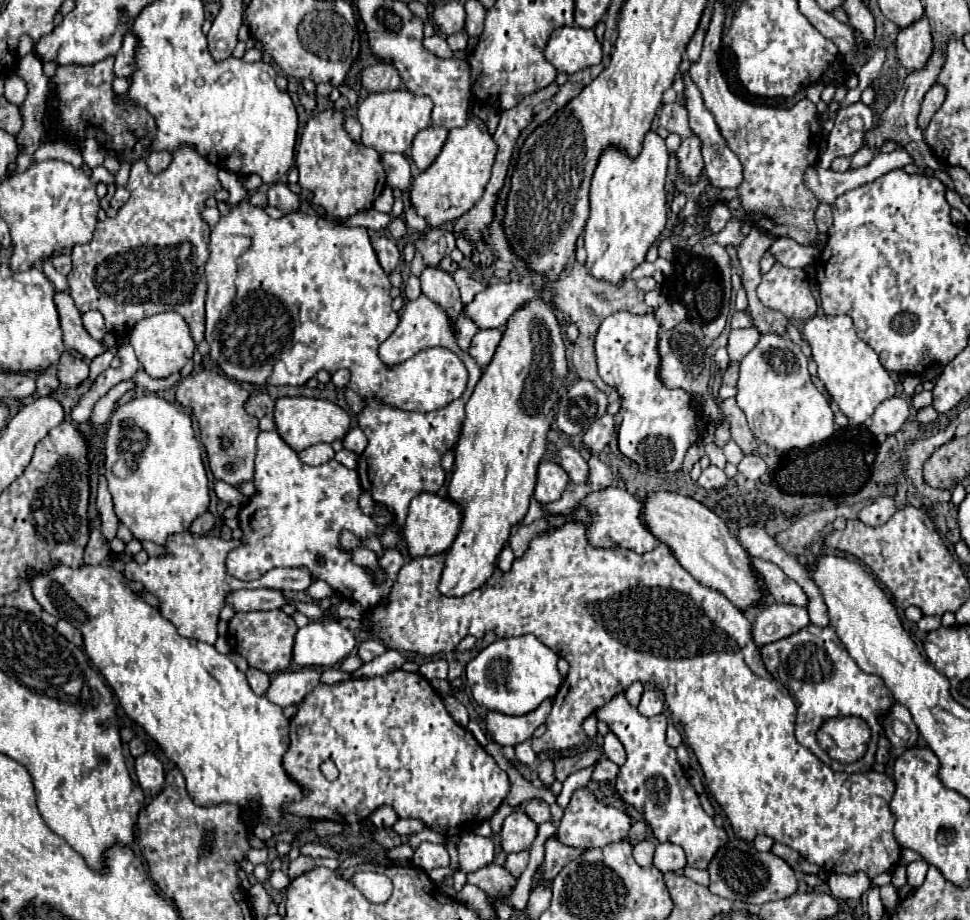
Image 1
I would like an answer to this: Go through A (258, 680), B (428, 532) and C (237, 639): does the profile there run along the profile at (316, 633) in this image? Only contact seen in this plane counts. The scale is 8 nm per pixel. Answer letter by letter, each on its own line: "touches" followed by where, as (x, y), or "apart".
A: apart
B: apart
C: touches (293, 645)

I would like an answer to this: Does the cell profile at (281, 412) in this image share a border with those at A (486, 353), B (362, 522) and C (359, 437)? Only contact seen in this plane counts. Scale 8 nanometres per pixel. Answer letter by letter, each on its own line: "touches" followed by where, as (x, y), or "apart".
A: apart
B: touches (285, 441)
C: touches (346, 433)

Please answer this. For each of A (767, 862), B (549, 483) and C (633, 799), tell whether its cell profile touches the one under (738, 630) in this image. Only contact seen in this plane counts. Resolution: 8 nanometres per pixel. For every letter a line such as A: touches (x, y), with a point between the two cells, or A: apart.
A: touches (742, 839)
B: touches (560, 497)
C: touches (609, 701)

